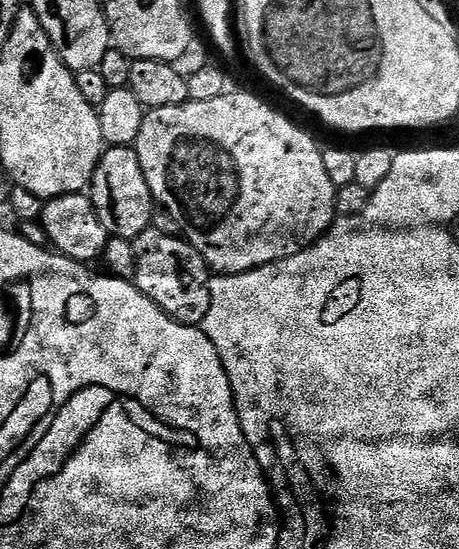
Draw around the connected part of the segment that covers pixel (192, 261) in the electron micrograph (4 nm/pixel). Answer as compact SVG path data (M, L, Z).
M150 227L134 242L136 250L136 278L138 291L146 294L164 313L180 324L203 325L206 310L210 310L210 282L208 263L196 247L183 238L170 238L157 228Z

